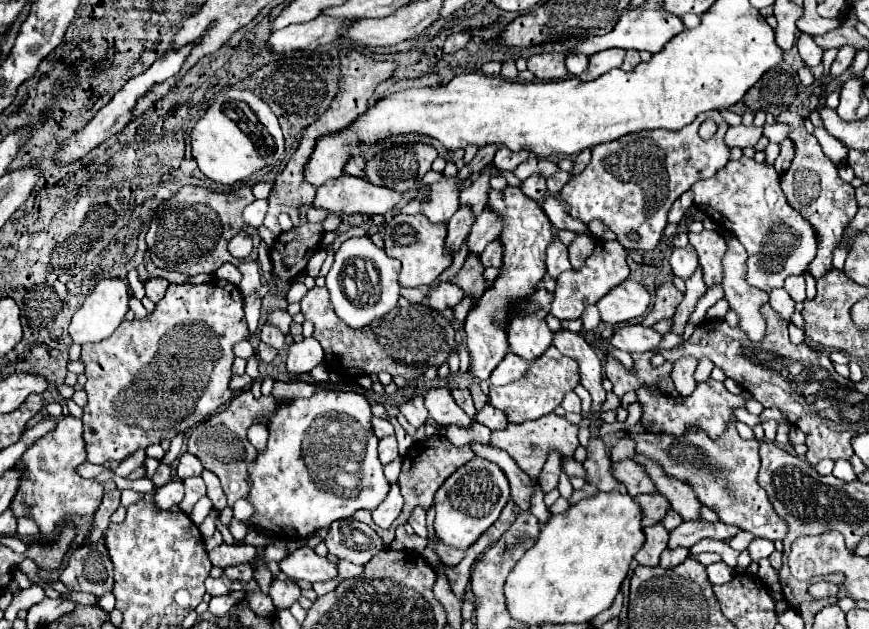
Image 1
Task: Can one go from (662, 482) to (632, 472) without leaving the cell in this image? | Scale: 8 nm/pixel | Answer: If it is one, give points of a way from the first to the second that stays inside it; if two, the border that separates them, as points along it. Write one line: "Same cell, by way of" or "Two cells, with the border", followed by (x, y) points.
Two cells, with the border (633, 458), (637, 463), (640, 463), (643, 467), (645, 467), (646, 474), (649, 474), (649, 477), (653, 480), (654, 486), (658, 489), (658, 492)

